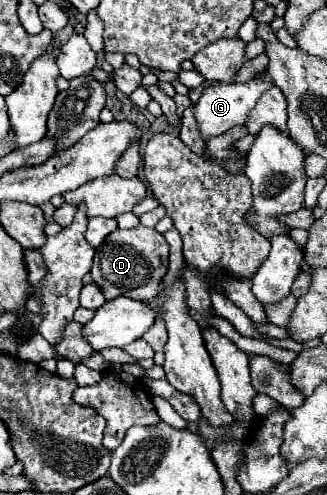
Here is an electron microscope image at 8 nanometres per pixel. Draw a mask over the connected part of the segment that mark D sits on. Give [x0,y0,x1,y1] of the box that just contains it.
[91,225,169,301]

